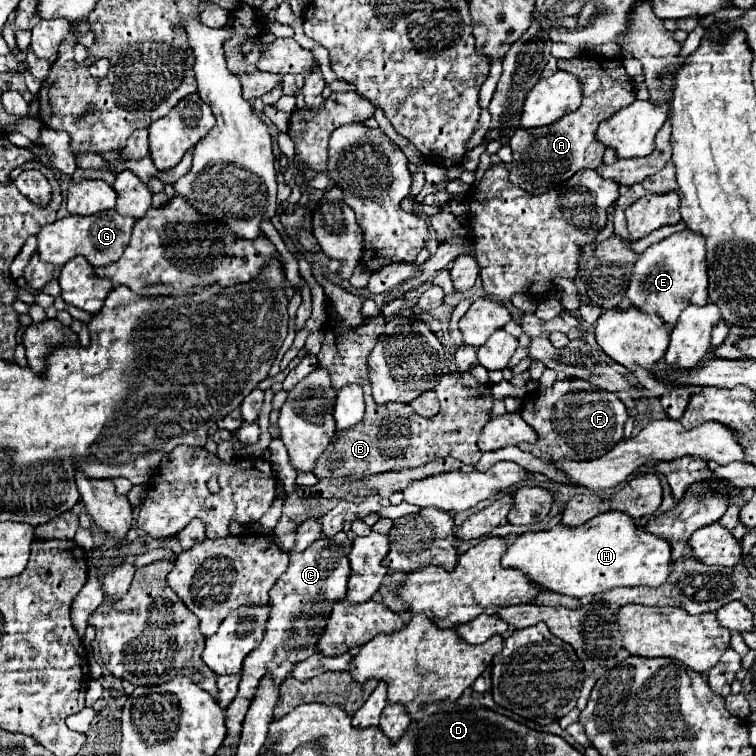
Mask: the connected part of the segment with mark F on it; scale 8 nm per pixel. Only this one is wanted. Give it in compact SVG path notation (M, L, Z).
M557 380L553 386L539 386L537 390L529 392L523 398L523 406L521 406L521 416L523 420L537 432L539 440L535 444L527 444L527 446L519 446L523 452L531 452L533 456L545 460L545 462L553 462L559 458L569 458L569 460L593 460L599 458L603 454L607 454L607 450L611 450L621 438L623 438L623 426L627 422L627 408L625 404L611 392L603 392L603 390L595 390L591 382L585 380Z

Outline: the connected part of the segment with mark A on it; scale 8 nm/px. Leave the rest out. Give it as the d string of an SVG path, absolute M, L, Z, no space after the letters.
M573 58L573 60L559 60L557 62L561 70L575 74L583 84L583 104L579 110L563 116L561 120L549 124L547 128L531 128L523 130L519 128L509 146L513 150L513 162L507 166L509 180L527 190L527 194L545 194L553 184L561 184L569 180L575 172L583 168L599 168L603 160L603 146L595 142L595 130L597 126L611 118L621 108L633 104L635 100L635 88L633 80L625 72L625 68L619 64L615 68L601 68L599 60L589 58Z

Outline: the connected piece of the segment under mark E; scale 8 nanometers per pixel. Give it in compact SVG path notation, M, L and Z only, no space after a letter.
M689 230L677 232L653 246L649 246L633 264L631 282L627 288L631 306L645 314L657 314L667 326L675 326L679 314L689 306L707 304L707 260L705 240Z

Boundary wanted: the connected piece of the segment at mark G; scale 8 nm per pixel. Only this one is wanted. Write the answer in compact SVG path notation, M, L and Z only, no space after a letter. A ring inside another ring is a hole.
M115 210L99 212L99 214L91 214L91 216L71 216L69 214L39 230L37 254L43 262L55 264L55 266L63 266L65 262L69 262L75 256L85 256L87 262L95 268L107 266L121 258L121 254L127 248L127 242L131 238L133 224L135 224L133 218L123 218Z

